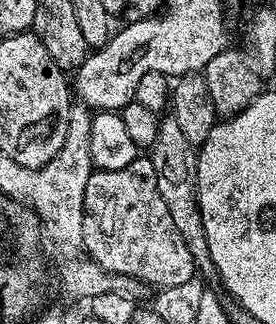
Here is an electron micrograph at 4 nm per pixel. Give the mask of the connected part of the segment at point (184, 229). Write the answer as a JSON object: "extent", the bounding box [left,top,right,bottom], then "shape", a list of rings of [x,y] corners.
{"extent":[149,115,217,280],"shape":[[[172,115],[159,120],[156,133],[156,142],[151,145],[149,158],[156,170],[156,183],[160,195],[171,212],[172,223],[176,231],[184,238],[188,251],[192,254],[195,270],[205,279],[213,280],[217,273],[215,264],[208,250],[208,239],[204,234],[203,216],[200,215],[199,207],[199,163],[197,148],[190,144],[185,134],[181,132],[178,122]]]}

